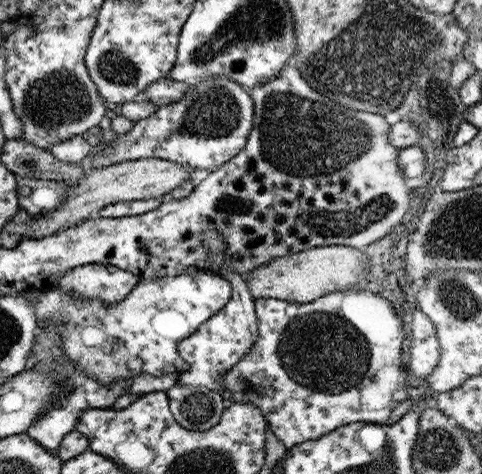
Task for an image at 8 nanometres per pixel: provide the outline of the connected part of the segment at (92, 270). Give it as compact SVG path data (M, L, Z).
M97 263L66 272L57 288L68 299L98 300L104 305L114 305L125 300L138 282L140 278L130 272Z

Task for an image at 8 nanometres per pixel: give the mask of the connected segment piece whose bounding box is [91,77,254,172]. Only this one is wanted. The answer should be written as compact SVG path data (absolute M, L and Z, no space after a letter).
M206 77L190 85L178 102L159 106L154 114L134 122L126 135L114 134L109 145L101 141L96 146L97 152L91 156L91 168L127 160L162 159L211 172L243 150L253 120L254 103L245 87L228 77Z

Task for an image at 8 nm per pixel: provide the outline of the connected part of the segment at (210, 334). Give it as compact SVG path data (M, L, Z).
M205 231L203 233L205 248L211 250L209 262L211 268L215 270L216 276L221 276L230 281L232 287L232 299L219 311L217 316L210 317L188 338L181 340L178 344L178 355L189 365L189 372L178 375L178 383L192 387L203 387L216 391L224 397L224 400L232 400L232 394L222 386L221 378L224 372L229 372L234 364L237 364L242 355L248 353L249 348L254 346L254 341L258 337L258 322L255 313L255 299L251 296L248 288L246 275L240 275L231 270L231 267L223 262L225 254L225 241L220 232Z

